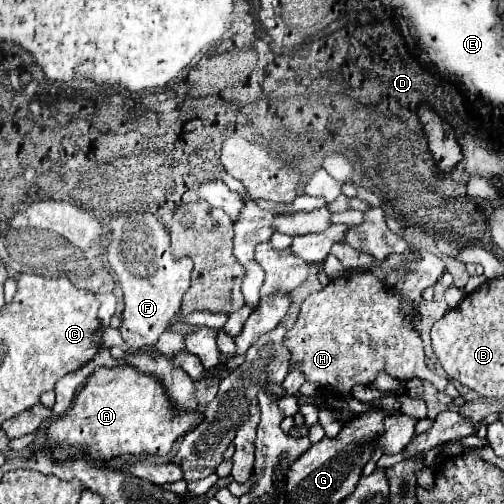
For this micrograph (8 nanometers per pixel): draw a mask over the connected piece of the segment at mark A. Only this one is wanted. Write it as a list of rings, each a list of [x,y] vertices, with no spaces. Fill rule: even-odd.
[[[132,365],[96,369],[86,385],[76,393],[72,407],[48,423],[48,437],[64,437],[60,451],[84,451],[94,461],[110,461],[122,455],[166,457],[172,443],[200,423],[198,411],[168,411],[164,387],[156,377],[138,373]]]

